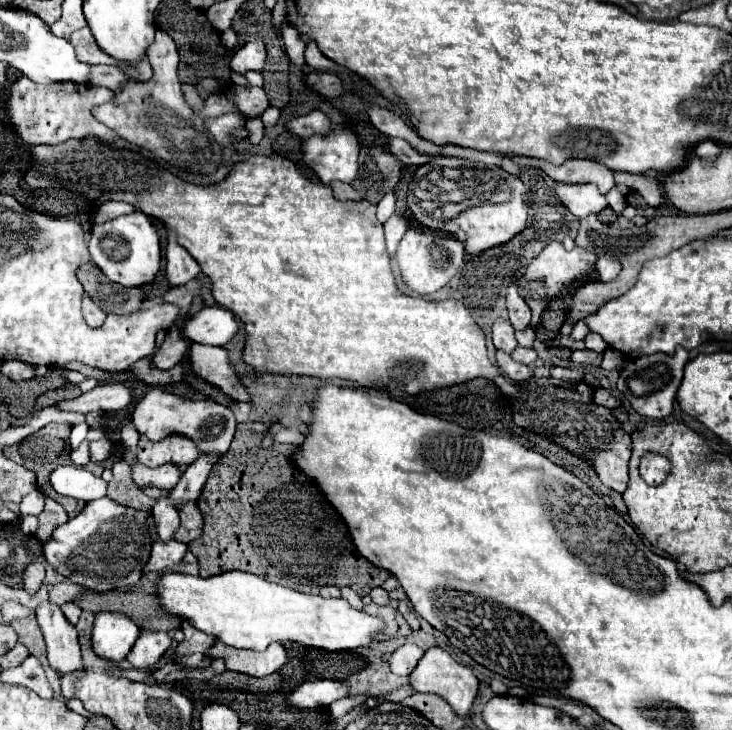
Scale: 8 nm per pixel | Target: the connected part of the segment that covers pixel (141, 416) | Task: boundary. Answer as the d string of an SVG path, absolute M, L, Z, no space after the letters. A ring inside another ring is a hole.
M161 390L149 392L133 410L133 426L139 434L147 436L151 442L159 442L161 438L169 434L181 434L193 442L197 442L201 454L211 454L215 458L221 458L233 440L235 434L235 416L227 406L221 406L213 400L187 400L179 398L175 394L167 394Z

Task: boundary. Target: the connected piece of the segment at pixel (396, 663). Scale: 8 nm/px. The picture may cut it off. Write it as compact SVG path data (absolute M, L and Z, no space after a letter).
M403 644L389 658L391 672L397 672L397 676L409 676L415 670L421 656L423 656L423 648L415 644Z

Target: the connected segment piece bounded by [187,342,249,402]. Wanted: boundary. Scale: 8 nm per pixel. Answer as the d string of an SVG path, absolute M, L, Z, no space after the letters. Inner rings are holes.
M191 344L187 360L191 364L193 374L209 382L211 386L219 388L225 396L237 402L249 402L249 394L245 386L239 382L239 376L235 374L233 366L227 360L225 348L205 346L205 344Z

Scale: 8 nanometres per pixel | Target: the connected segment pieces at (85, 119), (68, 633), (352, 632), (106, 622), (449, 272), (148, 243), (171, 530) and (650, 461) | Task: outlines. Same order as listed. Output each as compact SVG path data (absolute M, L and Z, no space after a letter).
M19 78L11 86L7 108L9 108L9 120L15 128L15 134L25 144L59 144L71 138L85 138L85 136L95 136L105 142L113 142L115 138L113 130L97 122L91 114L93 106L109 102L111 98L113 92L101 86L73 84L73 82L35 84L27 78Z
M43 602L37 608L37 622L47 642L49 666L61 676L81 670L83 660L81 660L77 630L65 620L59 606L53 602Z
M165 572L157 580L155 596L161 608L181 620L189 620L197 630L215 636L233 648L263 652L273 642L293 640L321 650L351 650L371 646L371 636L383 632L383 622L349 606L347 600L327 600L301 594L291 588L267 582L249 572L225 572L209 578Z
M113 612L95 614L91 648L105 660L123 660L139 636L139 628L125 616Z
M411 226L407 230L407 234L403 236L399 248L397 248L397 264L401 270L401 278L403 282L417 294L433 294L439 288L443 288L461 268L463 264L463 256L465 250L461 246L461 242L449 238L449 236L435 236L435 234L427 234L421 232L419 228Z
M133 212L129 216L121 216L109 220L105 224L93 226L89 240L91 260L99 266L99 270L113 282L131 288L151 284L161 268L161 246L159 236L143 212Z
M169 498L157 500L157 504L153 508L153 518L155 518L155 526L157 526L159 538L163 542L171 542L173 534L177 532L177 526L179 526L179 514L169 504Z
M647 452L643 458L641 458L641 476L647 484L651 486L659 486L661 482L665 482L665 478L669 476L671 472L671 464L665 456L661 454L653 454L653 452Z

